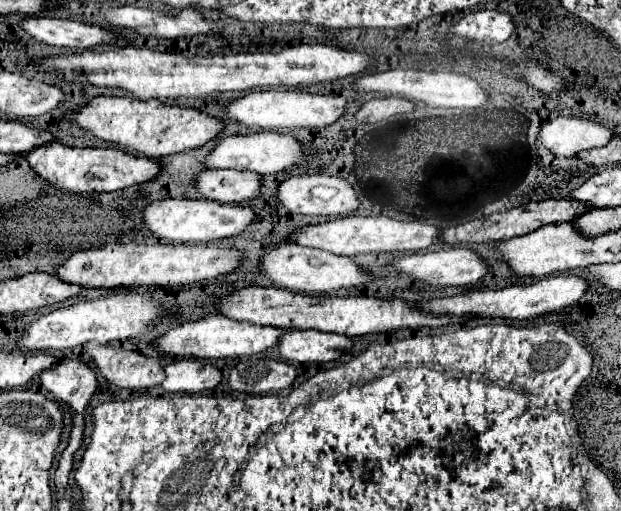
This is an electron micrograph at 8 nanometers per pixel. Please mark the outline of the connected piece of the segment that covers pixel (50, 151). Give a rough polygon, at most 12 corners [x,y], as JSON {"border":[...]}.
{"border":[[49,142],[31,170],[67,192],[113,192],[157,174],[159,160]]}

